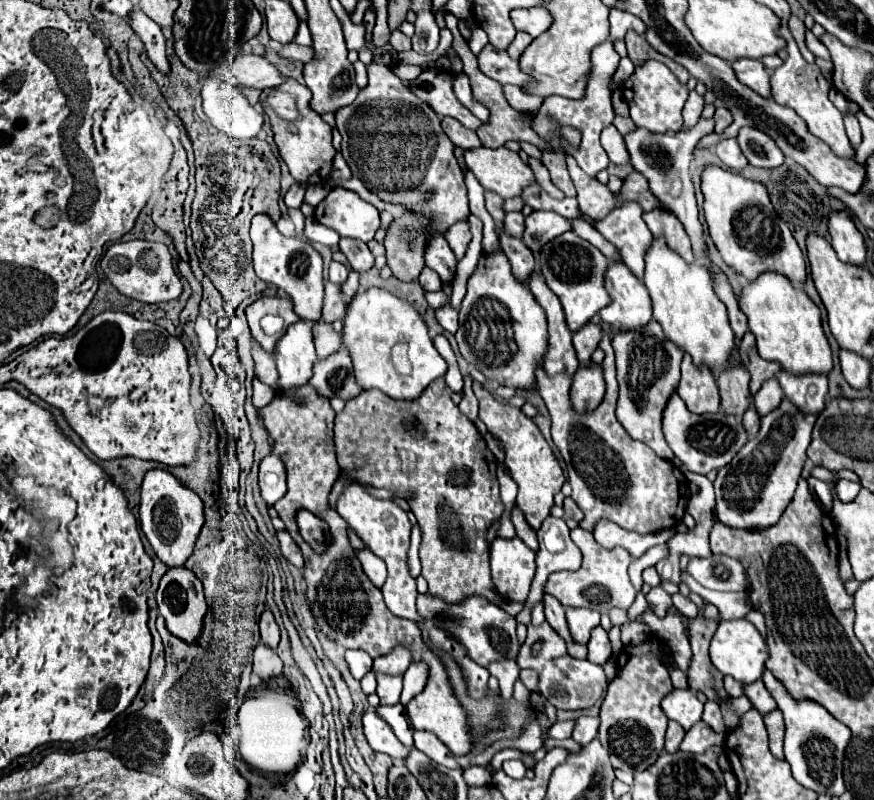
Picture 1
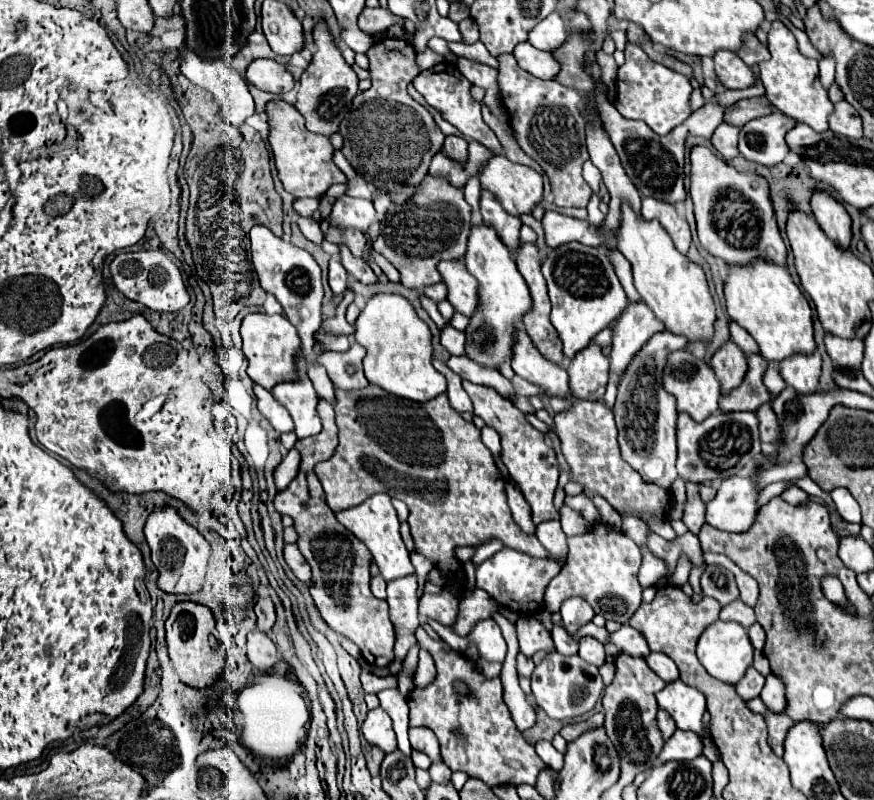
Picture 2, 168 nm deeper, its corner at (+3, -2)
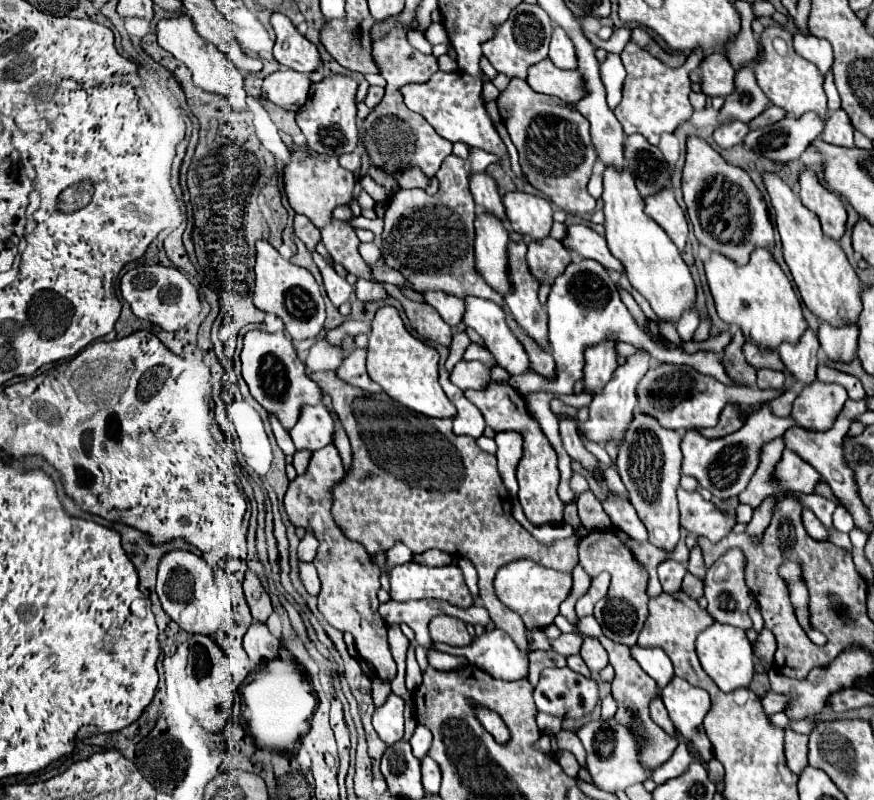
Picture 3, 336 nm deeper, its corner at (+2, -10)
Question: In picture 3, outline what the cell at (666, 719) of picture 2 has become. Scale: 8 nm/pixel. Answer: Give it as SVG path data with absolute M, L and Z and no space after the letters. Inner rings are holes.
M656 695L652 701L650 701L650 717L654 719L654 723L658 723L666 733L676 733L674 731L674 725L672 725L672 721L670 721L670 717L668 717L668 711L666 711L666 707L664 707L664 703L662 703L662 697L660 695Z

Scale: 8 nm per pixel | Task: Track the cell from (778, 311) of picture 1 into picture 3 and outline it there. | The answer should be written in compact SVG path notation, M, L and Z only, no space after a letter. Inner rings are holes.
M756 247L744 267L736 265L726 255L712 253L710 259L704 263L704 271L716 303L718 317L728 325L738 325L746 339L750 339L758 347L776 349L784 341L796 343L802 331L808 327L792 283L768 249Z

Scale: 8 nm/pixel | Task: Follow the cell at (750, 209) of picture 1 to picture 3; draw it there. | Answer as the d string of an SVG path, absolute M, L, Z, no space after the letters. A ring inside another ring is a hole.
M688 137L686 143L682 193L694 235L710 251L722 253L734 259L738 265L744 265L756 247L774 245L774 229L768 207L750 175L744 169L730 165L700 137Z

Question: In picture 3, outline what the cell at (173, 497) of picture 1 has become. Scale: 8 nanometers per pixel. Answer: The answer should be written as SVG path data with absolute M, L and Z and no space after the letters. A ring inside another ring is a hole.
M186 551L166 553L158 567L156 593L162 601L162 609L186 633L216 637L216 633L224 627L224 607L218 599L212 569L208 567L208 563L202 557L198 557L194 553L186 553Z

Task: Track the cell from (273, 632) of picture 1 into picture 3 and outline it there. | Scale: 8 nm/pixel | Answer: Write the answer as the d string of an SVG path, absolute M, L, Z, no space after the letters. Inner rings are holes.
M246 571L244 575L244 595L246 595L246 601L248 601L248 607L252 611L252 617L256 621L266 621L272 613L272 605L270 605L270 597L268 593L264 591L258 575L254 571Z

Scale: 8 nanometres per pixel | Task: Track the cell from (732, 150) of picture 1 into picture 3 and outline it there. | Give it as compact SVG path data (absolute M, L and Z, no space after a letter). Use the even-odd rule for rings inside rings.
M730 121L730 123L724 123L724 125L716 127L714 139L716 139L716 143L722 149L730 149L730 147L742 143L748 131L750 131L750 127L746 123L742 123L742 121Z

